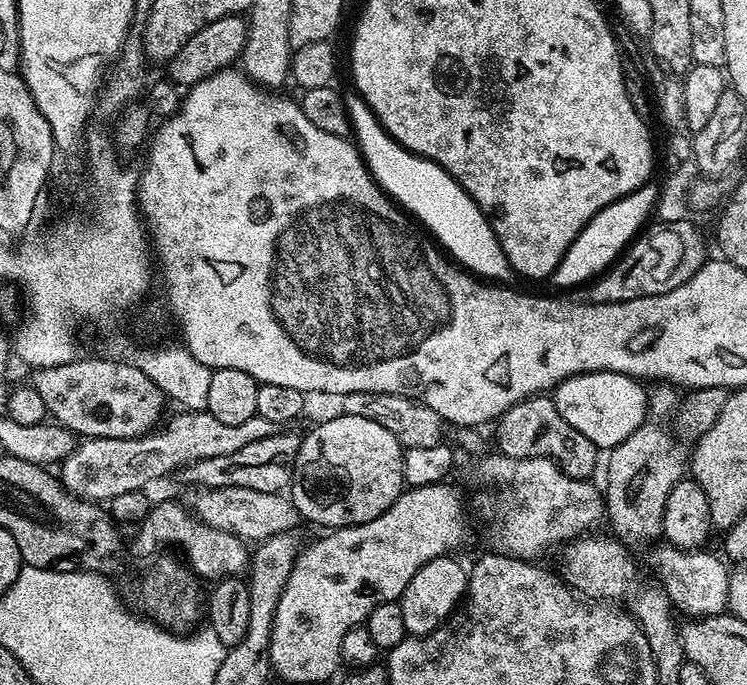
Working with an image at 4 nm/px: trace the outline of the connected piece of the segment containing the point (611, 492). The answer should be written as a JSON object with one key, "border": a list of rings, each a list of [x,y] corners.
{"border":[[[645,422],[607,453],[608,481],[602,484],[606,524],[608,520],[611,535],[622,544],[644,544],[663,533],[666,498],[689,471],[689,449],[669,429],[668,432],[660,424]]]}

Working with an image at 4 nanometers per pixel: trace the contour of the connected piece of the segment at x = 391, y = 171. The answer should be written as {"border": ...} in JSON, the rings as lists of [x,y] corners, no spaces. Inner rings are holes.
{"border":[[[345,91],[343,97],[348,116],[352,119],[355,143],[376,183],[405,213],[411,214],[421,225],[424,223],[439,247],[461,268],[488,282],[511,281],[508,279],[514,276],[512,263],[506,258],[487,216],[480,211],[467,190],[444,168],[439,168],[432,160],[425,160],[423,156],[399,144],[384,129],[378,117],[372,113],[372,107],[359,92]]]}

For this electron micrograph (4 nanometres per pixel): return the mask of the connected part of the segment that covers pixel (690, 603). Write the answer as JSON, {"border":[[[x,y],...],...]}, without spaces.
{"border":[[[667,542],[661,545],[661,548],[653,550],[650,564],[653,574],[664,580],[660,582],[673,605],[679,611],[681,608],[688,618],[721,615],[728,608],[729,565],[709,550],[689,550]]]}

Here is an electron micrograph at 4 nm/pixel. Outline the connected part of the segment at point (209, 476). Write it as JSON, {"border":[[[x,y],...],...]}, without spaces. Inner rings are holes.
{"border":[[[277,430],[270,438],[262,438],[262,442],[250,442],[250,446],[242,446],[242,450],[234,450],[234,454],[218,454],[218,458],[202,458],[193,464],[180,469],[178,476],[188,486],[202,488],[225,488],[226,486],[246,486],[259,492],[283,493],[291,485],[292,473],[296,467],[296,455],[300,449],[301,437],[288,430]]]}

